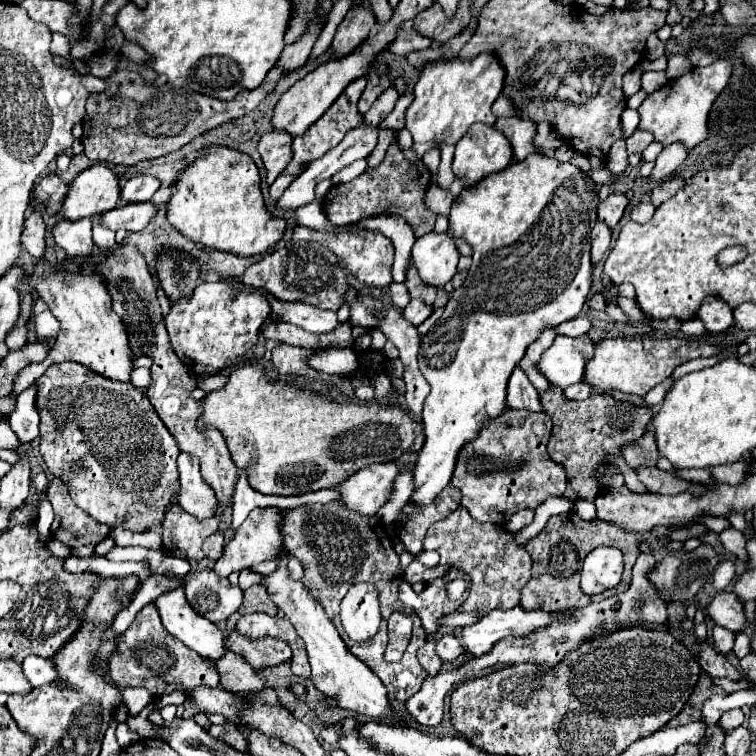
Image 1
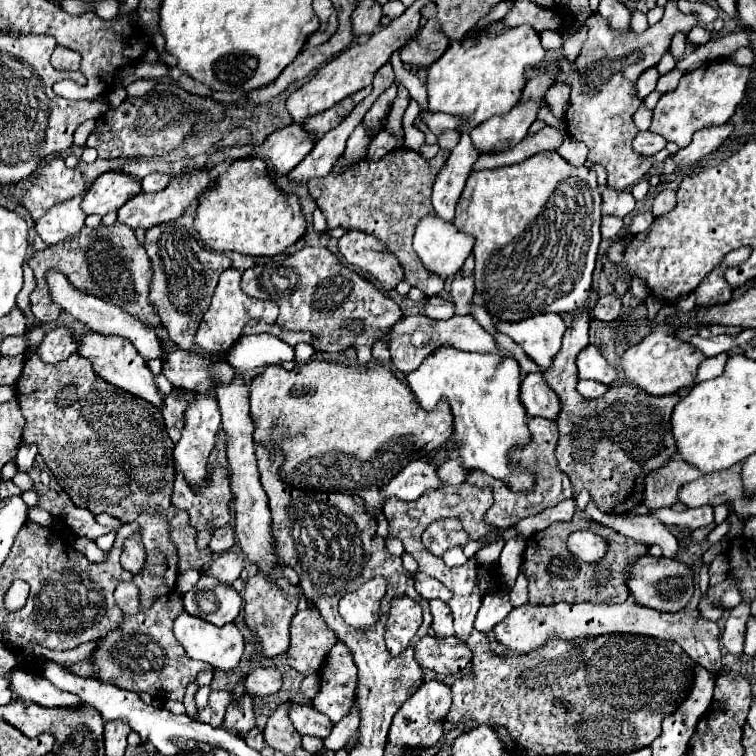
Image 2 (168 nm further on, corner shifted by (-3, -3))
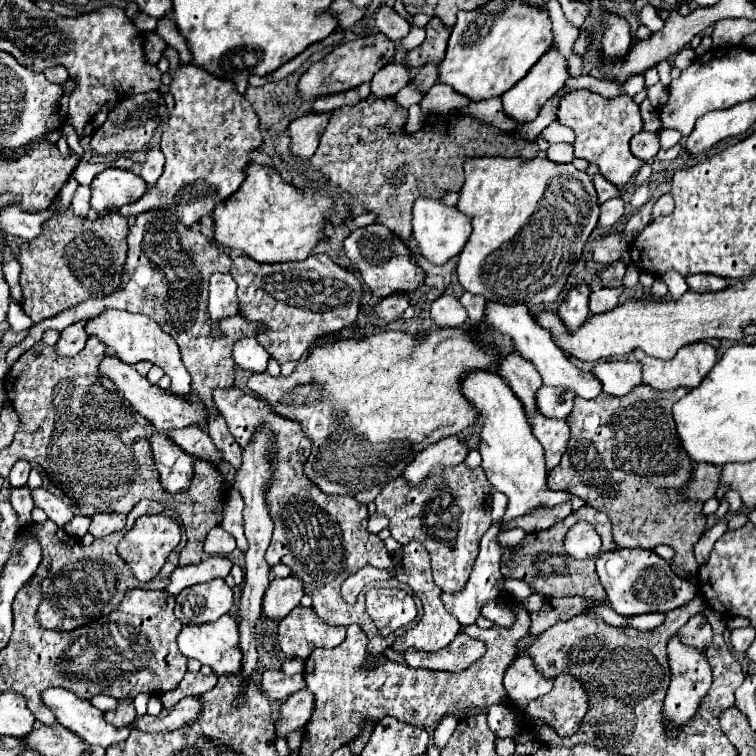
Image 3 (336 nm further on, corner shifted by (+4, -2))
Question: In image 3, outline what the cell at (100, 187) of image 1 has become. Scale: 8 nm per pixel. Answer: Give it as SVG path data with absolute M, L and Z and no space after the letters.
M104 169L92 181L90 205L100 213L106 207L120 209L122 205L138 201L146 191L146 181L130 169Z

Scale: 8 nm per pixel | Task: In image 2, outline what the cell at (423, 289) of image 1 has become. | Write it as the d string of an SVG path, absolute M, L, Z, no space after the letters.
M395 148L377 162L363 160L343 170L341 174L329 174L325 178L311 180L307 188L323 210L327 218L327 228L341 226L347 230L361 230L379 238L403 266L405 282L419 288L427 296L437 296L443 290L443 278L429 274L423 268L419 256L411 248L411 238L419 218L435 212L431 204L431 186L437 172L447 160L447 152L439 152L433 160L421 162L417 162L413 154L419 158L419 154L413 150Z

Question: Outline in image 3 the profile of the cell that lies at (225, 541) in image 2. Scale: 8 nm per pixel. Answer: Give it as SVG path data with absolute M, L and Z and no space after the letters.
M220 525L218 527L214 527L210 533L208 533L208 537L206 537L206 543L204 543L204 553L208 553L208 555L228 555L228 553L232 553L236 549L236 541L234 541L234 537L230 535L230 533L226 533L224 529L220 529Z

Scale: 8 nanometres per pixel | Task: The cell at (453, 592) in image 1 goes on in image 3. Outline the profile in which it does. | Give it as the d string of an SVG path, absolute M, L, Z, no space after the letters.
M460 463L456 469L446 469L444 473L432 473L424 485L404 485L400 475L388 483L376 497L376 507L382 515L390 519L390 531L396 541L402 545L412 539L422 541L432 557L434 583L446 593L458 593L464 589L474 561L480 549L480 537L492 525L492 499L486 499L490 493L490 483L482 471L470 469Z

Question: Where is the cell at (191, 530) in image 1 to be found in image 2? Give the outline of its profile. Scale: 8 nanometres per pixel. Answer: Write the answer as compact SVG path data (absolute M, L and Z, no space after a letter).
M215 466L213 468L213 478L209 476L207 478L207 484L195 494L187 482L183 480L183 474L175 474L175 488L173 488L173 496L171 496L171 504L177 508L177 510L183 510L189 514L189 524L191 528L197 530L197 548L203 550L207 548L213 532L221 526L225 526L229 520L231 520L231 514L229 514L229 500L231 500L231 490L229 490L229 480L227 480L227 472L225 468L221 466Z

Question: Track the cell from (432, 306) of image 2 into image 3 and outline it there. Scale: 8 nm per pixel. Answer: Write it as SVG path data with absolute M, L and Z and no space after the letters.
M446 293L432 303L430 315L432 315L432 321L440 327L460 327L468 319L468 313L460 305L458 297L452 297Z

